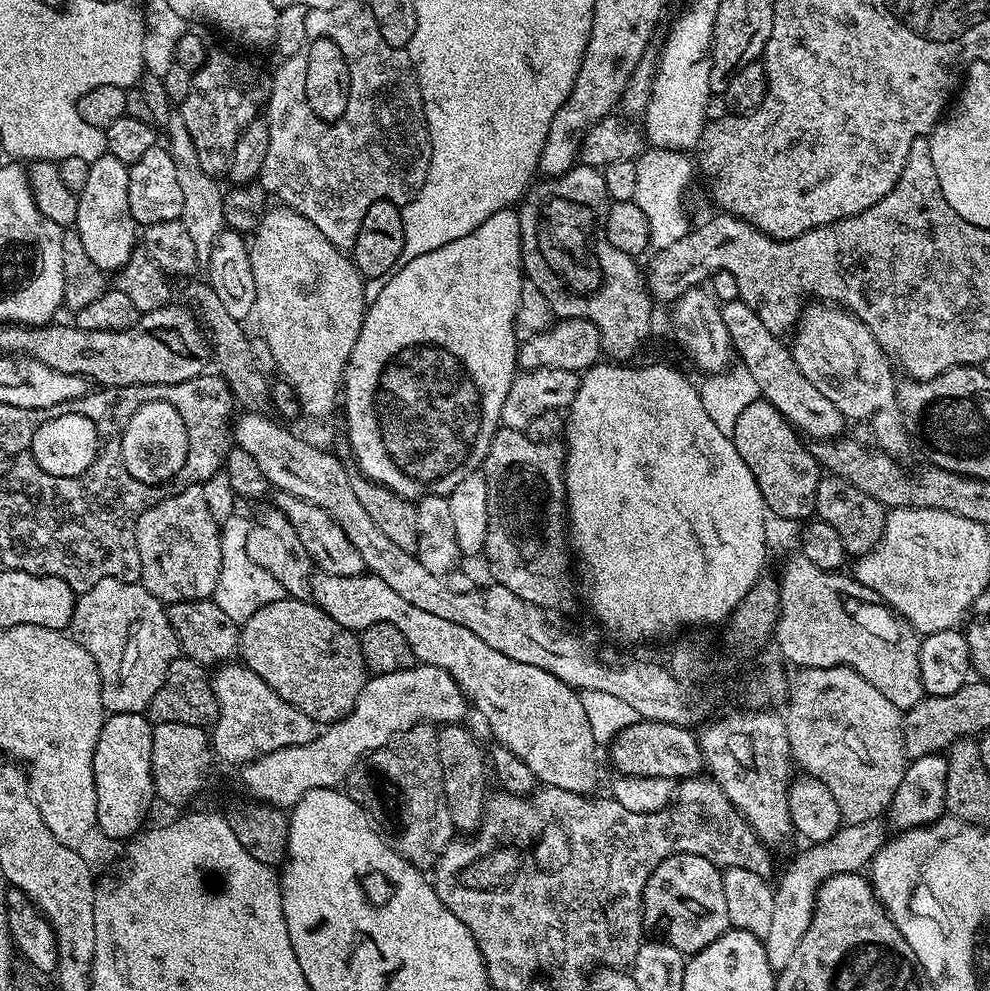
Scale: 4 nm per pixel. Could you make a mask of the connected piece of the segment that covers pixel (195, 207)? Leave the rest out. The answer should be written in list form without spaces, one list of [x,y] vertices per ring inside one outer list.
[[[172,110],[168,114],[164,120],[164,128],[168,131],[166,147],[174,158],[174,170],[178,174],[178,183],[182,190],[182,214],[179,219],[186,226],[186,231],[194,242],[197,261],[206,262],[210,258],[214,242],[226,228],[222,214],[224,192],[216,185],[219,184],[217,177],[206,174],[206,170],[202,170],[201,164],[198,163],[198,150],[194,150],[190,130],[186,130],[186,122],[182,122],[180,111]]]

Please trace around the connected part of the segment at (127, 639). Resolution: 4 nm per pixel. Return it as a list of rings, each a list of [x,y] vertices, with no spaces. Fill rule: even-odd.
[[[102,578],[90,590],[79,593],[76,597],[74,614],[70,625],[74,639],[94,658],[102,686],[102,706],[105,713],[144,712],[166,680],[167,670],[180,652],[174,630],[168,621],[168,610],[164,601],[154,598],[137,582],[131,584],[125,580]]]

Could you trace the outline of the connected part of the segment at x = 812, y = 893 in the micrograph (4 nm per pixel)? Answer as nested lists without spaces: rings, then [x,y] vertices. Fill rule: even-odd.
[[[871,820],[861,824],[844,824],[828,840],[821,844],[808,846],[805,852],[797,854],[792,865],[784,872],[784,877],[774,888],[774,919],[770,925],[770,934],[763,937],[764,949],[773,972],[779,974],[790,962],[798,942],[802,942],[802,934],[810,930],[810,918],[816,905],[816,891],[826,878],[834,874],[860,872],[869,867],[870,861],[876,856],[876,851],[886,843],[883,823]]]

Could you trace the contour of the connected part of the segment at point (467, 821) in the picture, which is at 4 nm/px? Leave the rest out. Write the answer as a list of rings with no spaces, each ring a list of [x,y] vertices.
[[[463,723],[443,725],[436,733],[436,745],[438,746],[438,758],[441,759],[442,785],[445,786],[452,827],[457,833],[471,834],[479,830],[480,820],[484,816],[486,752],[484,748],[480,749],[475,734],[464,727]]]

